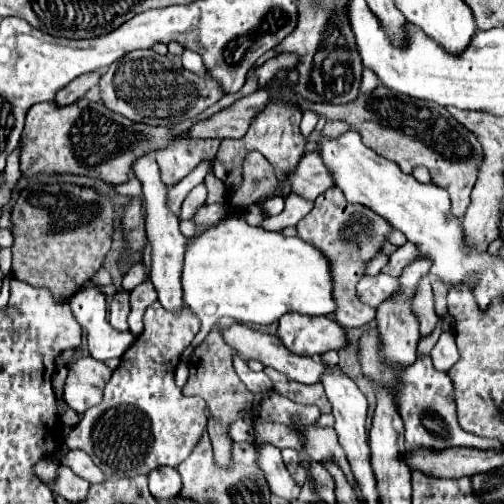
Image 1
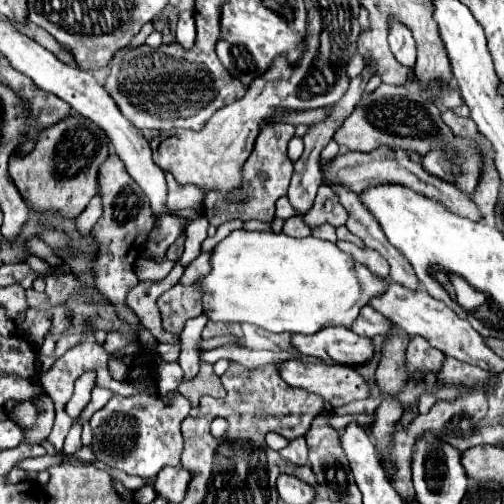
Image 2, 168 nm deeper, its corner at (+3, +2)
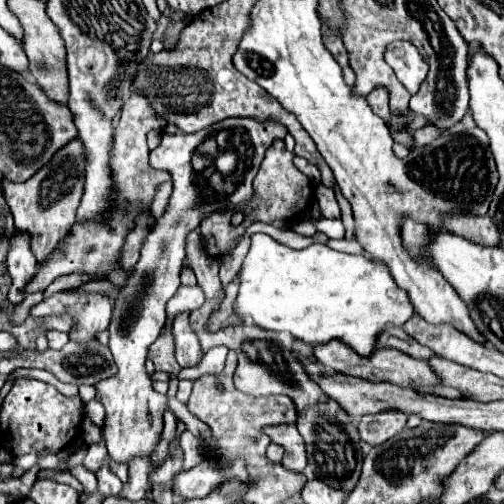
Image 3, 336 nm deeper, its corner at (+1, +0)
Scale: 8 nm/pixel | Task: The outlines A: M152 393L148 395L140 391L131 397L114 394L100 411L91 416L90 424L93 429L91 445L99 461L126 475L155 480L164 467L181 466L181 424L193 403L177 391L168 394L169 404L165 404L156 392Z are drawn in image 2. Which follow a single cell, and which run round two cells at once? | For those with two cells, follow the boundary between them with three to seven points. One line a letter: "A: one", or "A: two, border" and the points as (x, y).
A: one

